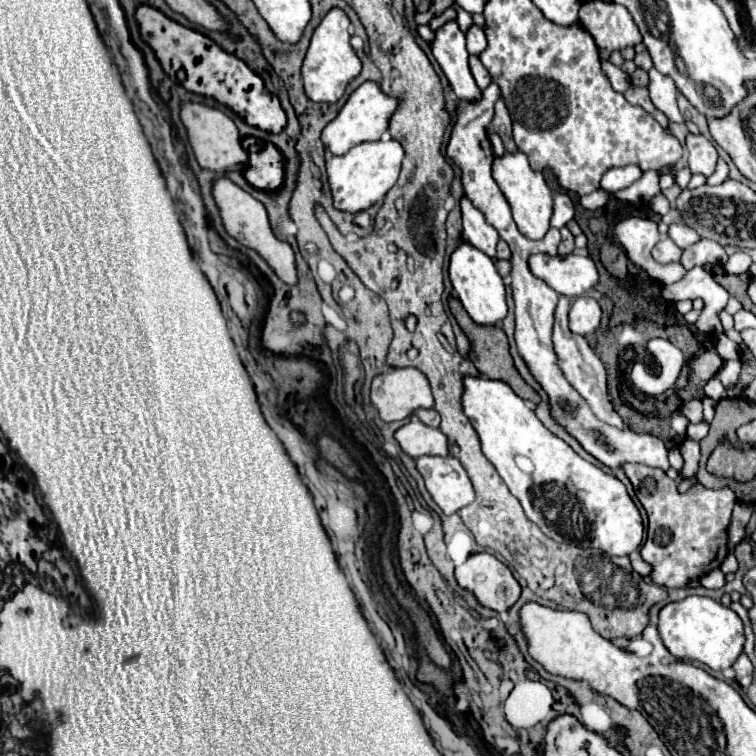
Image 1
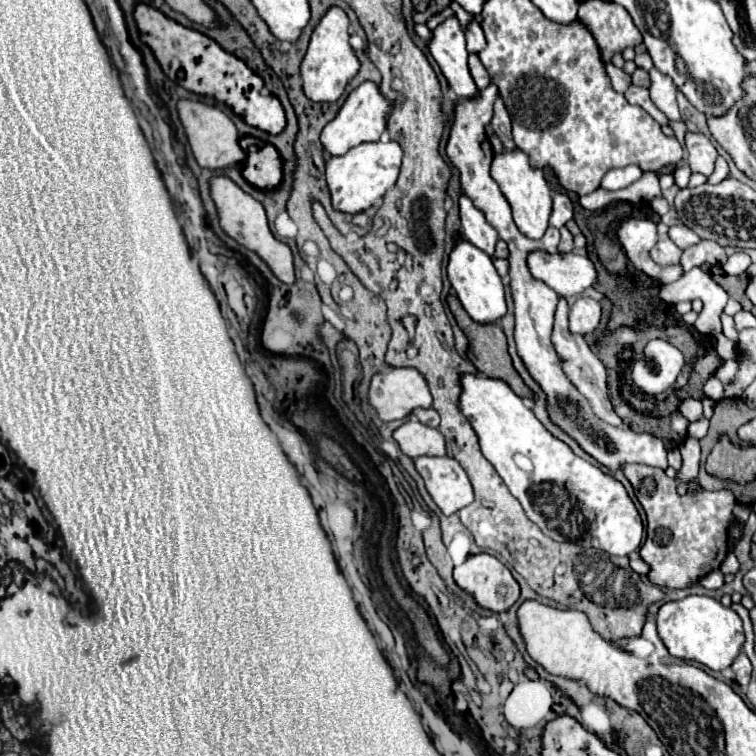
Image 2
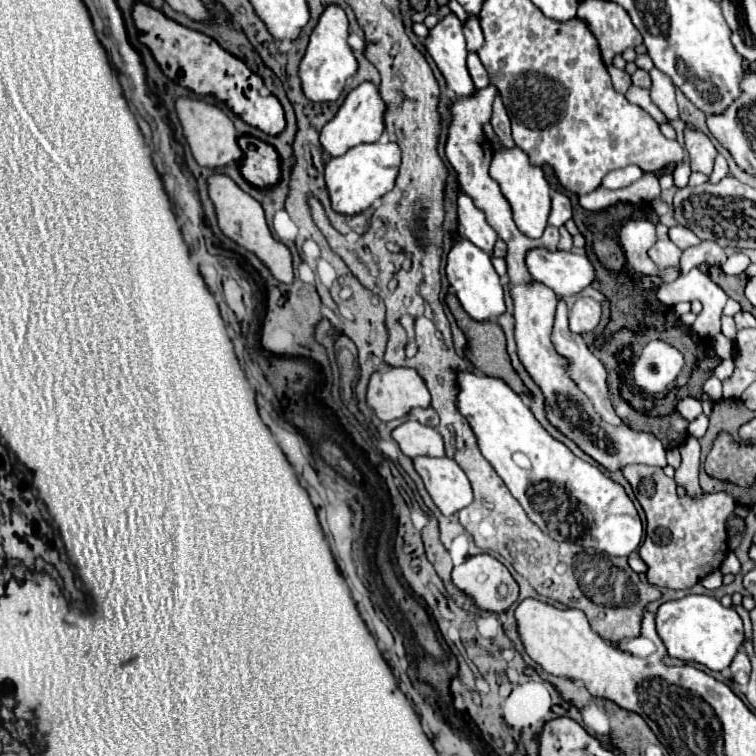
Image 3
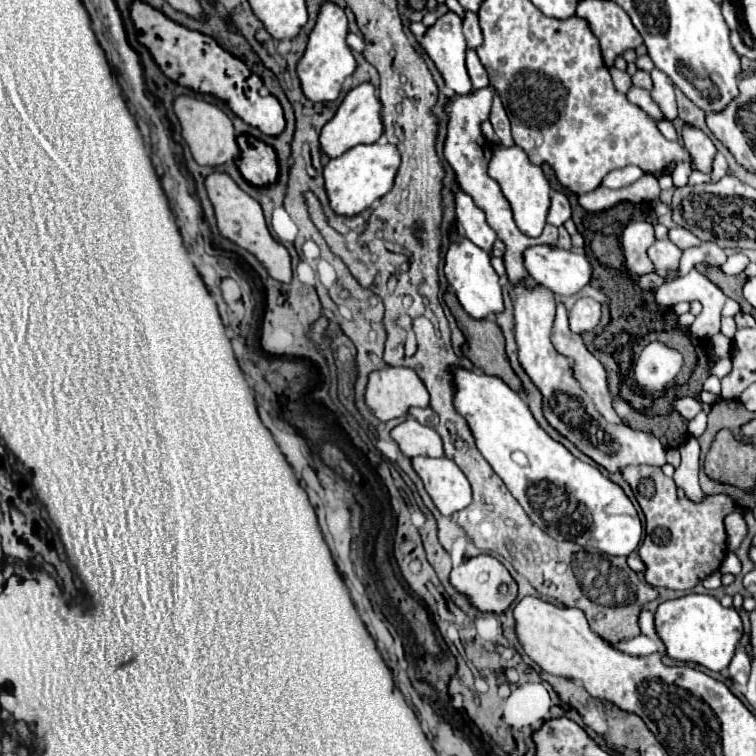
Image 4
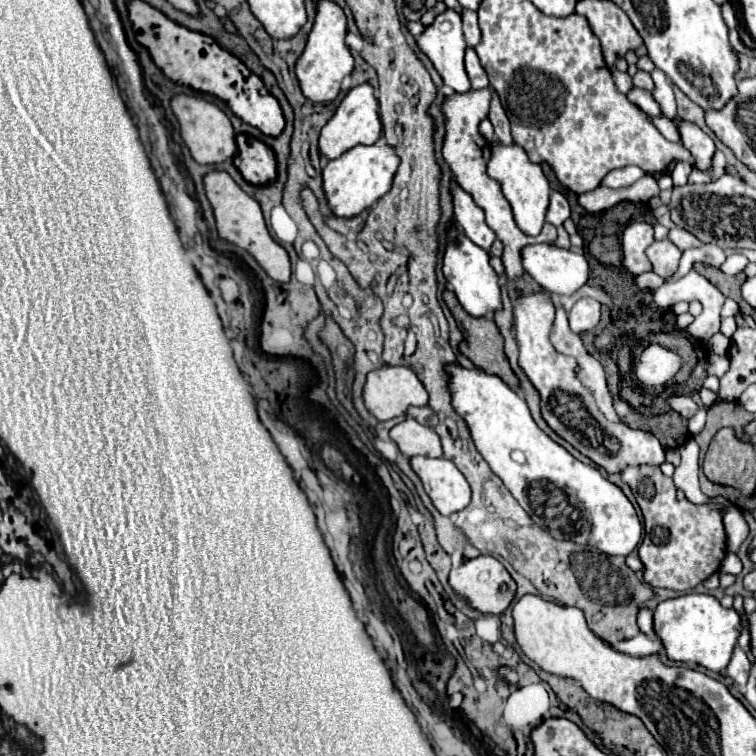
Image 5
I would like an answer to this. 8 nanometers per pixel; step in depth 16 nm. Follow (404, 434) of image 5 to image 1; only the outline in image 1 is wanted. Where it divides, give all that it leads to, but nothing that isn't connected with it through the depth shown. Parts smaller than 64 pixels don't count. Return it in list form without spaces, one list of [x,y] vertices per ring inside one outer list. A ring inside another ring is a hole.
[[[418,418],[402,426],[396,432],[396,440],[400,442],[402,450],[412,458],[448,456],[448,438],[440,432],[440,428],[426,426]]]

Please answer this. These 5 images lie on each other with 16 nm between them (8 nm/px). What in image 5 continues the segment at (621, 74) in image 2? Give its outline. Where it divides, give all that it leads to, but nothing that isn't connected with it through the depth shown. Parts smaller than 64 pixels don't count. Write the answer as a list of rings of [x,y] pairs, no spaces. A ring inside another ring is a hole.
[[[610,70],[612,72],[612,80],[616,84],[616,88],[622,92],[622,94],[628,94],[628,90],[632,88],[632,78],[626,74],[626,72],[620,72],[620,70]]]

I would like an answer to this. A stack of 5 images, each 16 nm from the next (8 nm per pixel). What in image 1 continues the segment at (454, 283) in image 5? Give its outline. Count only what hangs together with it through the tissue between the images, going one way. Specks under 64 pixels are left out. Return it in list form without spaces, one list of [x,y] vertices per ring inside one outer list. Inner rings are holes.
[[[462,242],[450,258],[450,280],[452,280],[452,286],[454,286],[462,306],[466,308],[466,312],[470,314],[470,318],[476,324],[498,326],[506,318],[506,314],[508,314],[506,286],[494,266],[494,262],[488,256],[484,256],[484,252],[472,248],[472,244],[468,244],[468,242]]]

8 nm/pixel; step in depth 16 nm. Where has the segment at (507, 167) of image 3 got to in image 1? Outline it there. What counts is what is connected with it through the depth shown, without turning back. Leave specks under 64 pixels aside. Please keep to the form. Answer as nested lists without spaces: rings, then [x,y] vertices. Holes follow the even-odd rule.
[[[514,152],[514,154],[504,154],[502,158],[496,158],[492,164],[492,174],[494,180],[498,182],[500,190],[504,192],[508,204],[512,206],[512,214],[514,220],[518,224],[518,230],[532,240],[540,240],[546,236],[546,232],[550,230],[550,218],[552,218],[552,192],[546,186],[546,180],[540,172],[534,172],[530,168],[528,156],[524,156],[522,152]]]

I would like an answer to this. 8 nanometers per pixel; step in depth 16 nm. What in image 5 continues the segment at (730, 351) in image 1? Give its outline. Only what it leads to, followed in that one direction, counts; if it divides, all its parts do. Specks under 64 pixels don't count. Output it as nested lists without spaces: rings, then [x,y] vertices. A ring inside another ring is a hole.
[[[716,334],[708,340],[708,346],[712,352],[716,352],[718,356],[728,356],[728,348],[730,348],[730,340],[724,334]]]

